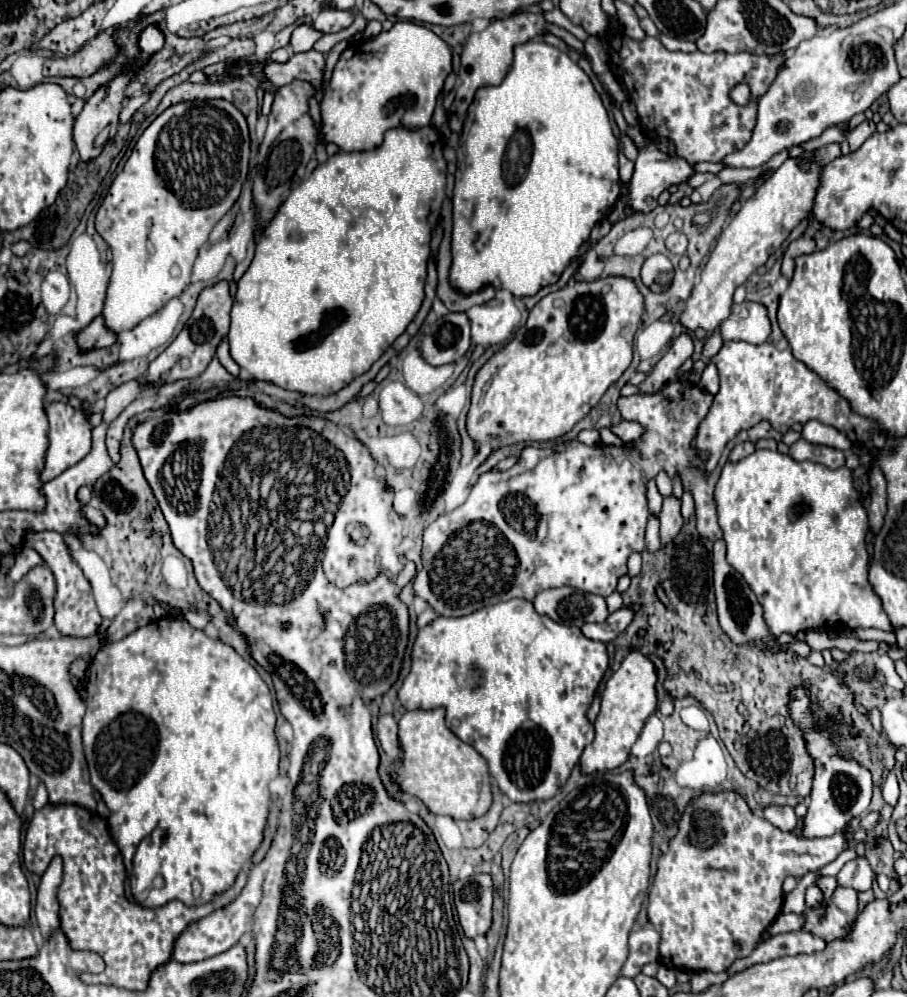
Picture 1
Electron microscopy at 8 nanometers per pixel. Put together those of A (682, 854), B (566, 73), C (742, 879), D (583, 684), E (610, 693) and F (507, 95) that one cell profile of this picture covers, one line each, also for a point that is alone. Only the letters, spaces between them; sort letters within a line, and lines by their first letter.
A C
B F
D
E

